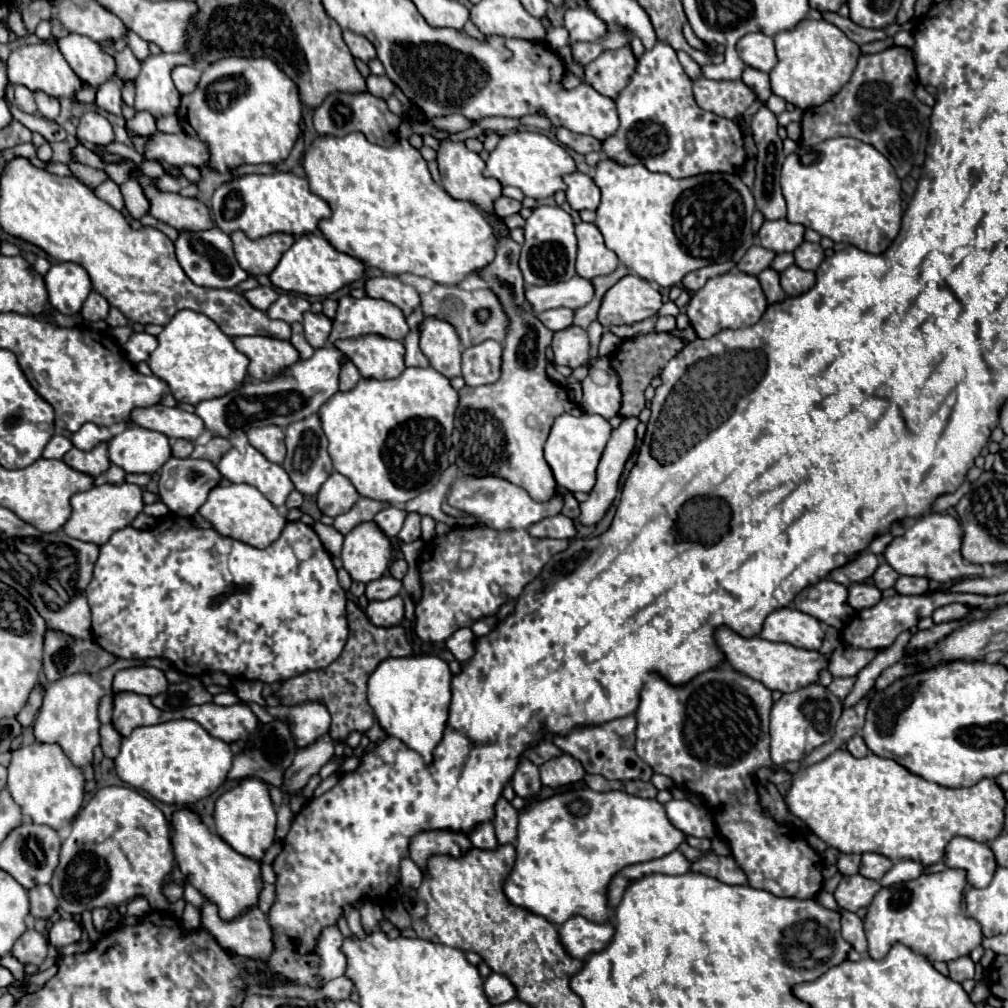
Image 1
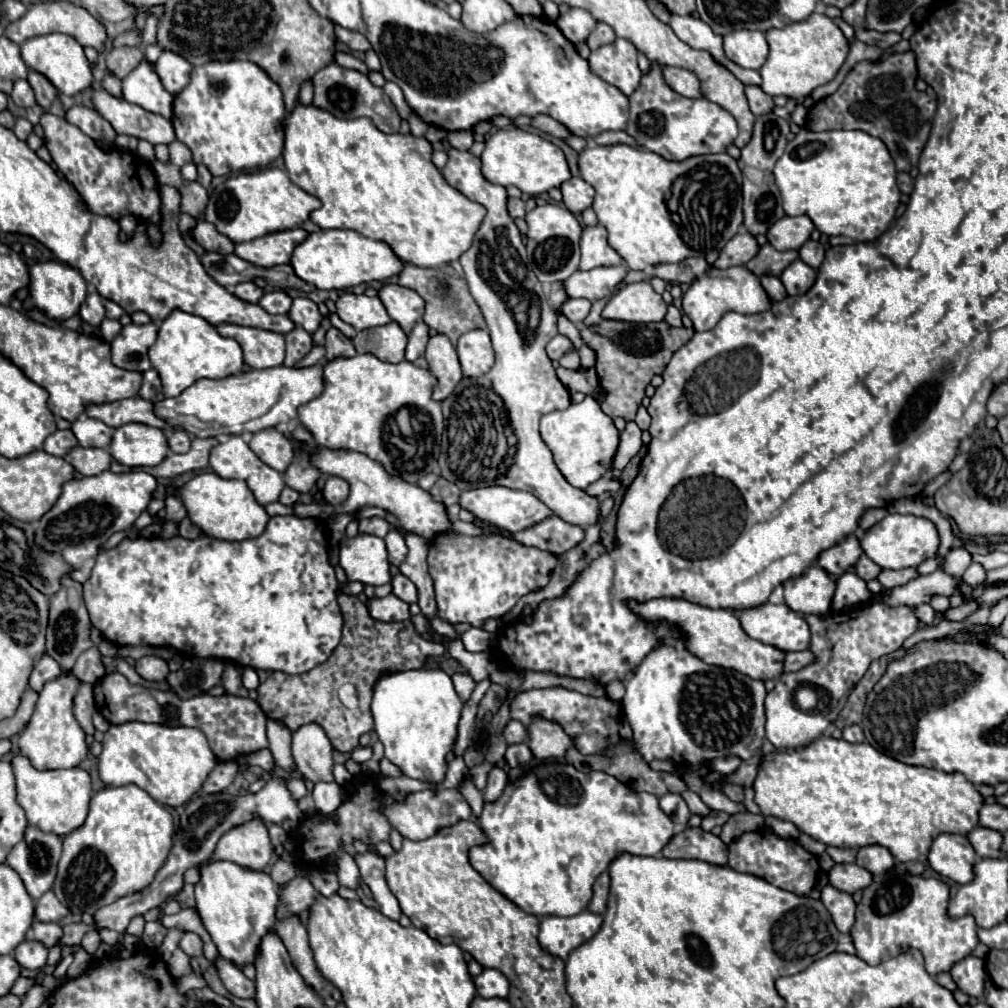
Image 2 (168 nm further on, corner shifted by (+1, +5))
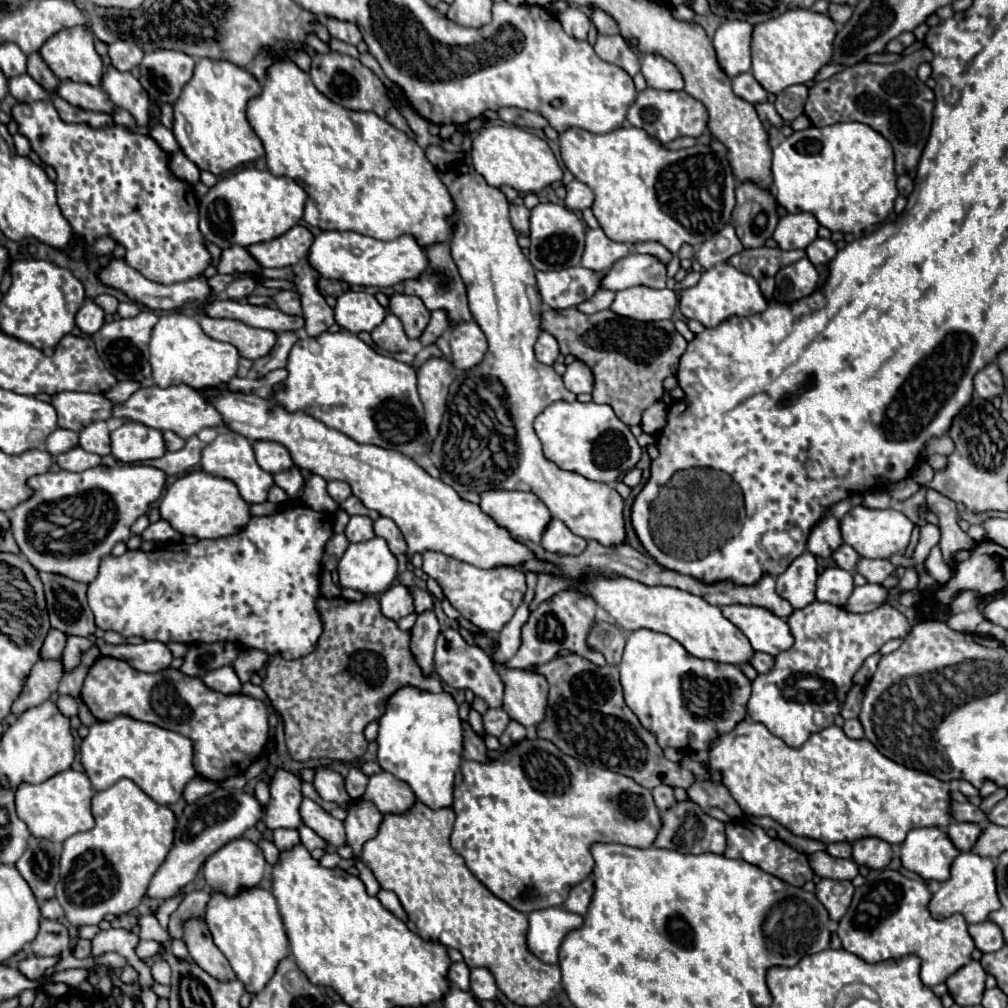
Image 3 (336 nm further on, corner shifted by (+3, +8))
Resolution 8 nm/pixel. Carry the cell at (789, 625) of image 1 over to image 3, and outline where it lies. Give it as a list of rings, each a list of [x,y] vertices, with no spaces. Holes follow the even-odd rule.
[[[729,605],[723,607],[723,615],[745,633],[755,651],[779,655],[793,647],[793,635],[787,621],[777,619],[777,615],[765,611],[765,607]]]

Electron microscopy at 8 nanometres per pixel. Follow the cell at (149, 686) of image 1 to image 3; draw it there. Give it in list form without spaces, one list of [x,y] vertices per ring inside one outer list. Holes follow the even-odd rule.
[[[145,641],[143,645],[105,645],[101,653],[107,657],[123,659],[133,669],[143,673],[157,673],[161,669],[167,669],[173,659],[165,643],[159,641]]]

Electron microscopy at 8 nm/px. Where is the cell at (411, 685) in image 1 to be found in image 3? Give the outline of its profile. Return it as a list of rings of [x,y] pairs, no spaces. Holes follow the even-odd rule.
[[[403,685],[399,687],[385,705],[385,713],[379,717],[379,735],[377,735],[377,763],[383,771],[389,771],[397,779],[409,783],[413,793],[421,803],[425,803],[431,809],[451,807],[453,803],[453,783],[455,773],[461,765],[461,753],[463,753],[463,731],[461,731],[461,719],[457,711],[457,703],[451,693],[429,693],[425,689]]]

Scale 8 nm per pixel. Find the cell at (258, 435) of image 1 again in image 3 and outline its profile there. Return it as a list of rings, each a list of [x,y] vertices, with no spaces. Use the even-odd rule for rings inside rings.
[[[253,443],[253,451],[257,463],[269,473],[279,473],[293,465],[289,451],[281,443]]]

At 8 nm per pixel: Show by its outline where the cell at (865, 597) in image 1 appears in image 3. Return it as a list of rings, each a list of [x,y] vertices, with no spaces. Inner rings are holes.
[[[829,567],[819,575],[817,599],[821,603],[843,607],[849,601],[853,589],[853,575],[849,571],[841,571],[841,567]]]

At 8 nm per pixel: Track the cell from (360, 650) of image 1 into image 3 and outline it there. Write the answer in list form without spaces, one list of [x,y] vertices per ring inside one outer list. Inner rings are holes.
[[[321,597],[317,601],[317,609],[325,629],[317,643],[317,649],[311,655],[295,661],[285,661],[281,655],[273,655],[261,687],[267,693],[275,713],[283,719],[287,749],[295,761],[337,759],[353,763],[367,751],[363,729],[383,715],[385,701],[393,691],[403,685],[415,685],[425,691],[439,693],[443,687],[439,679],[427,679],[423,675],[411,651],[411,631],[401,631],[395,621],[383,617],[379,601],[375,597],[363,597],[361,601]]]

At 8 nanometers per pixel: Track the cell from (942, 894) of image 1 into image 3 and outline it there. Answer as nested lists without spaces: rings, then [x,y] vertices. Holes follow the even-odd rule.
[[[885,871],[881,889],[875,883],[867,883],[855,891],[853,903],[845,917],[839,921],[837,929],[843,949],[855,953],[867,963],[917,953],[917,957],[921,957],[921,981],[927,987],[943,983],[959,967],[971,961],[975,943],[961,913],[937,921],[929,915],[929,899],[931,891],[923,881],[907,879],[899,871]]]

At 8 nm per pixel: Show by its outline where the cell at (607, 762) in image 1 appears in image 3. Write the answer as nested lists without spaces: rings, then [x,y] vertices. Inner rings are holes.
[[[445,629],[437,637],[437,647],[435,647],[435,669],[439,677],[453,689],[471,689],[477,697],[485,699],[489,707],[503,707],[503,695],[505,695],[505,683],[497,675],[497,669],[493,667],[489,655],[481,651],[479,647],[469,647],[463,637],[453,631]]]

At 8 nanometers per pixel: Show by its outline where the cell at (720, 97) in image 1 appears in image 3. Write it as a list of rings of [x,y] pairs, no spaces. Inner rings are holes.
[[[639,55],[641,57],[641,73],[647,79],[647,85],[653,89],[681,91],[685,87],[683,75],[679,69],[661,55]]]

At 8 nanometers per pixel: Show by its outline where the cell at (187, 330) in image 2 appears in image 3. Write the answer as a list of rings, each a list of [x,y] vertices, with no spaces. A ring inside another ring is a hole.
[[[167,313],[159,317],[159,323],[153,327],[149,351],[151,351],[149,363],[153,367],[153,379],[163,389],[179,383],[187,383],[199,389],[215,383],[227,383],[237,375],[237,363],[239,363],[237,349],[231,343],[207,337],[197,319],[185,313]]]

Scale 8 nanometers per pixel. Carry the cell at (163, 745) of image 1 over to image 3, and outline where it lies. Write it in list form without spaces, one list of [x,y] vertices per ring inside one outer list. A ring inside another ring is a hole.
[[[133,717],[95,721],[81,743],[81,765],[97,791],[103,791],[123,777],[135,781],[153,801],[161,805],[177,803],[185,785],[197,775],[193,765],[193,741],[181,733],[143,723]]]

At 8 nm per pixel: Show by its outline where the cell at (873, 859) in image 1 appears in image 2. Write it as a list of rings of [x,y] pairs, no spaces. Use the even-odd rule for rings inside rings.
[[[863,846],[857,852],[857,864],[869,870],[871,874],[883,874],[895,866],[893,854],[885,846]]]

